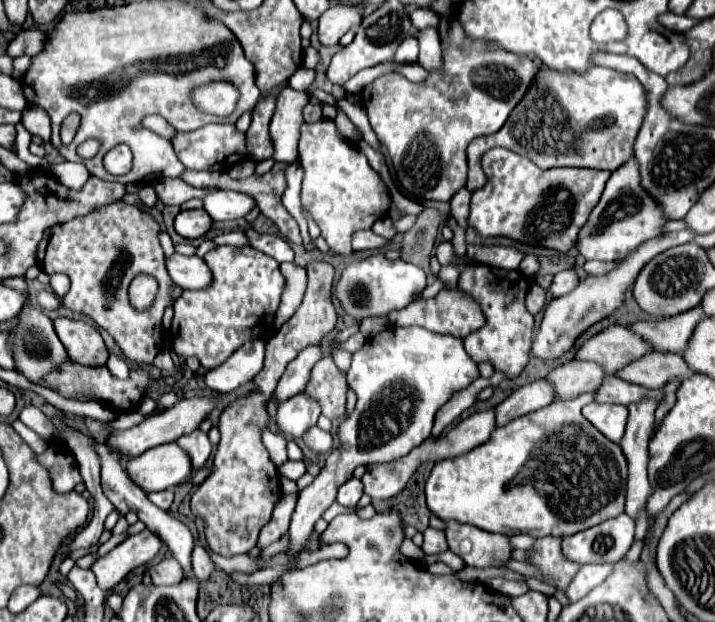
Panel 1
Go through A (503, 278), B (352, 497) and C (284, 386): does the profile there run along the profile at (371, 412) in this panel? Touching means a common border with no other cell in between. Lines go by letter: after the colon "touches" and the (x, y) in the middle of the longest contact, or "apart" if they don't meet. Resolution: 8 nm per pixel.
A: touches (467, 352)
B: touches (341, 485)
C: apart

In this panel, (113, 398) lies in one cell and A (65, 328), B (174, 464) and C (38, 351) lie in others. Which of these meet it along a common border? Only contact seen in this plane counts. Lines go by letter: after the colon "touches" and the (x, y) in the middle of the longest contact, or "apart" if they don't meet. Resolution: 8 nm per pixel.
A: touches (86, 365)
B: apart
C: touches (53, 370)

